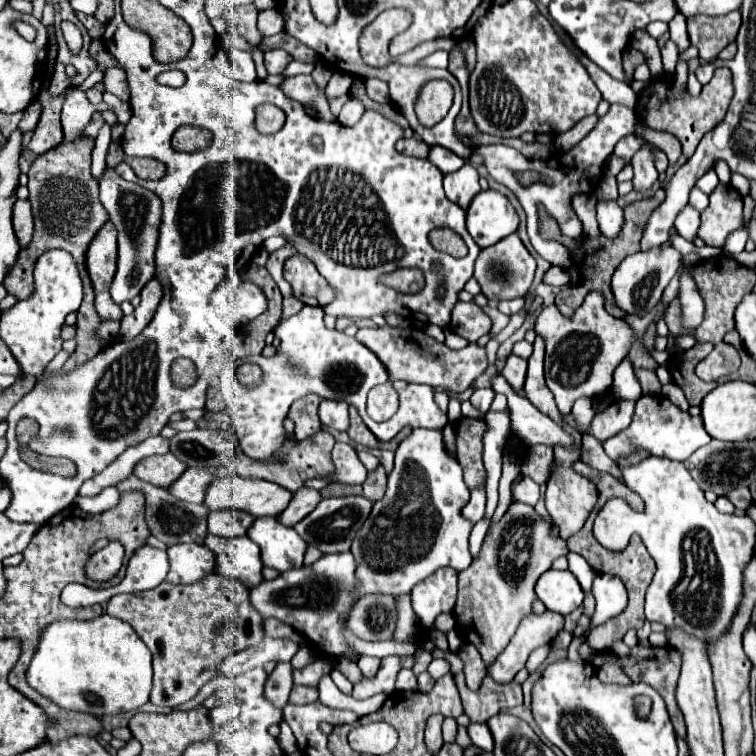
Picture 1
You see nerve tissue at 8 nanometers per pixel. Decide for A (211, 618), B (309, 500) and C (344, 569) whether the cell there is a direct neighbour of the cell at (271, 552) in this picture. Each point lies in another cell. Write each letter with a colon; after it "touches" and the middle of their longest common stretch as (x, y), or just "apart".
A: apart
B: touches (283, 524)
C: touches (291, 569)

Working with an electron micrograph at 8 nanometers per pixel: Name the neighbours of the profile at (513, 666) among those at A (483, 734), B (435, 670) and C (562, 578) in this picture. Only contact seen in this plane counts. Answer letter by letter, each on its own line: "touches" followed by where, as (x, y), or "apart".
A: apart
B: apart
C: touches (556, 612)

